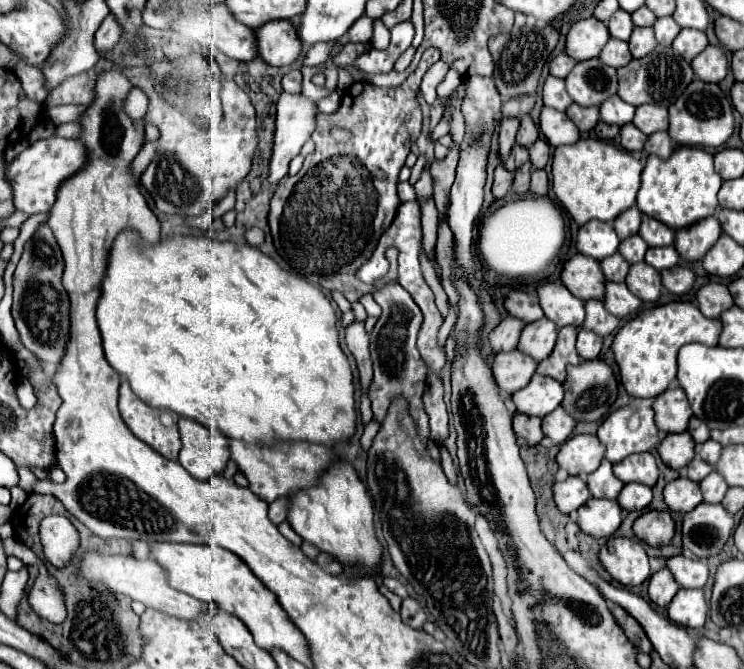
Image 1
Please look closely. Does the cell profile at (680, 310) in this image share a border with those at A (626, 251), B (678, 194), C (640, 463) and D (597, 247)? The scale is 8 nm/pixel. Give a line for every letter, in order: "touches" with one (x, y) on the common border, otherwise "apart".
A: apart
B: apart
C: apart
D: apart

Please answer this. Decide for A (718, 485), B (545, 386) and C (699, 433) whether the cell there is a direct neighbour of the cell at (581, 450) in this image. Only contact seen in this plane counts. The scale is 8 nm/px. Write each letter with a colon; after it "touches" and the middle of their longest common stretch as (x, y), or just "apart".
A: apart
B: apart
C: apart

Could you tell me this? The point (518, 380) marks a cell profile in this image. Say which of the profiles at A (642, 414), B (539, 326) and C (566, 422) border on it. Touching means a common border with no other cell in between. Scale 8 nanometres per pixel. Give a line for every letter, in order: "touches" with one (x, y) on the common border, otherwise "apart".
A: apart
B: touches (528, 355)
C: apart

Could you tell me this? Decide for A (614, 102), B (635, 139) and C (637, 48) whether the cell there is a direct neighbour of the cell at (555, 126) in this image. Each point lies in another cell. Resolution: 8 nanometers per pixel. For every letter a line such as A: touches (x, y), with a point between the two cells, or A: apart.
A: apart
B: apart
C: apart

